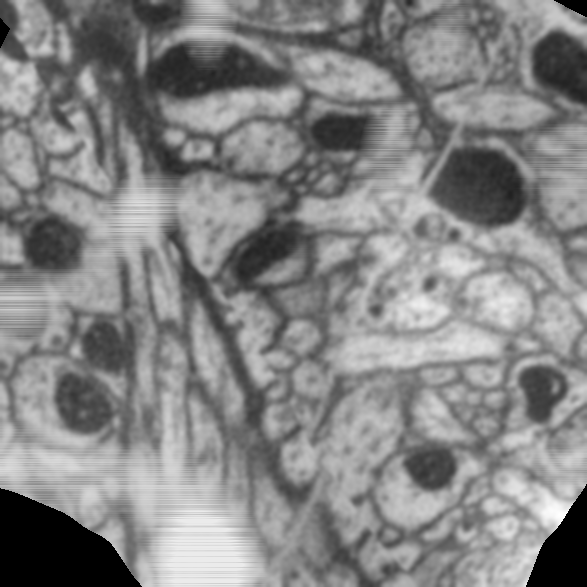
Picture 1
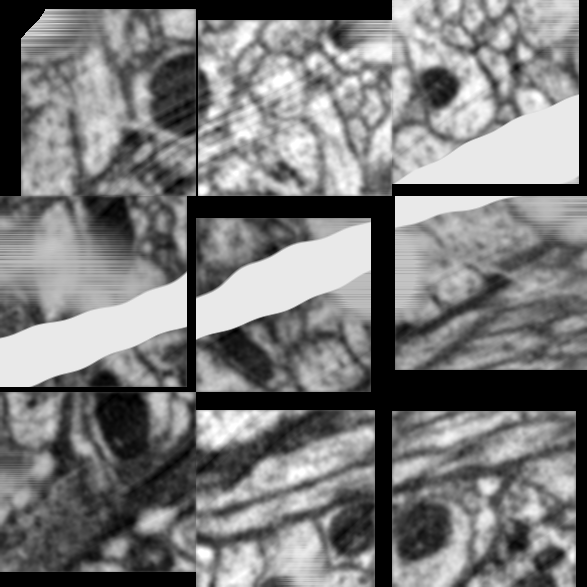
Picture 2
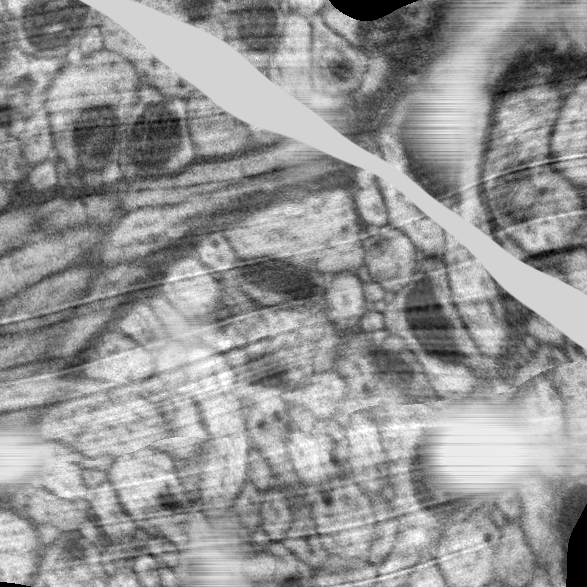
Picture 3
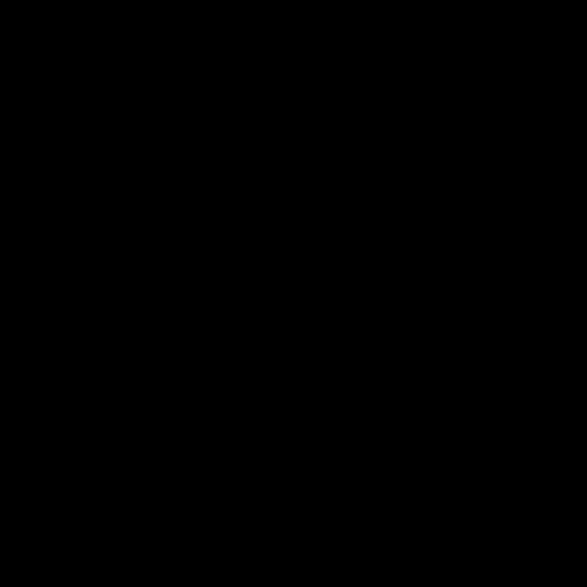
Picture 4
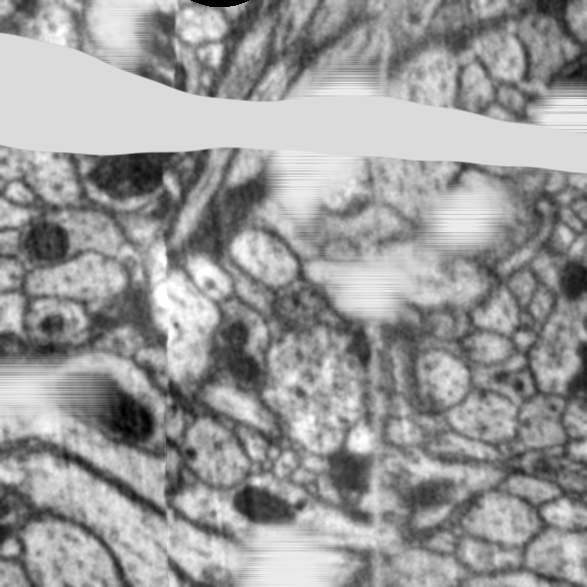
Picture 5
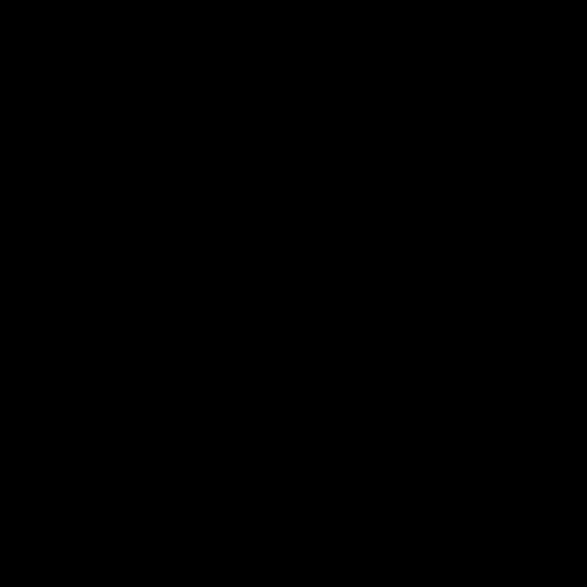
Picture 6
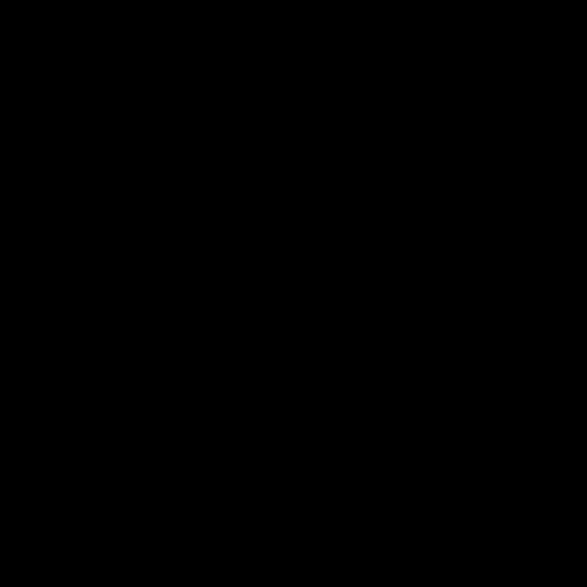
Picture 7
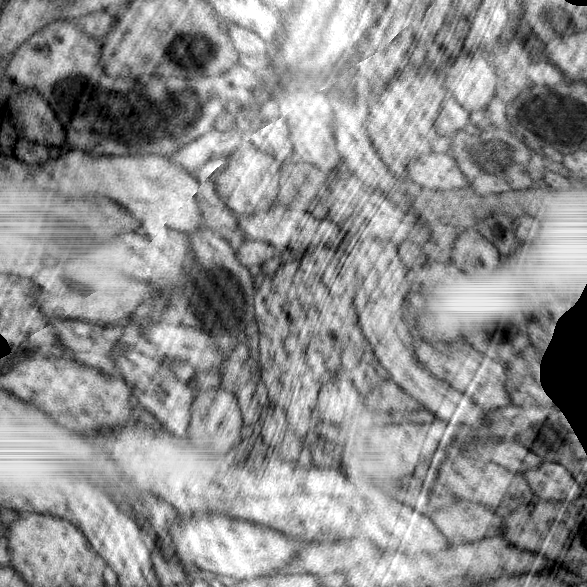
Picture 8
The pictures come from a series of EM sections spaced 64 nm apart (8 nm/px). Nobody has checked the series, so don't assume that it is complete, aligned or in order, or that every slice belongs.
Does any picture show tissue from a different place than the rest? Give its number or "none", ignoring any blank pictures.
none

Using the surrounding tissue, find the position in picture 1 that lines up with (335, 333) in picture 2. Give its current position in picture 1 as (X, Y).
(273, 346)

